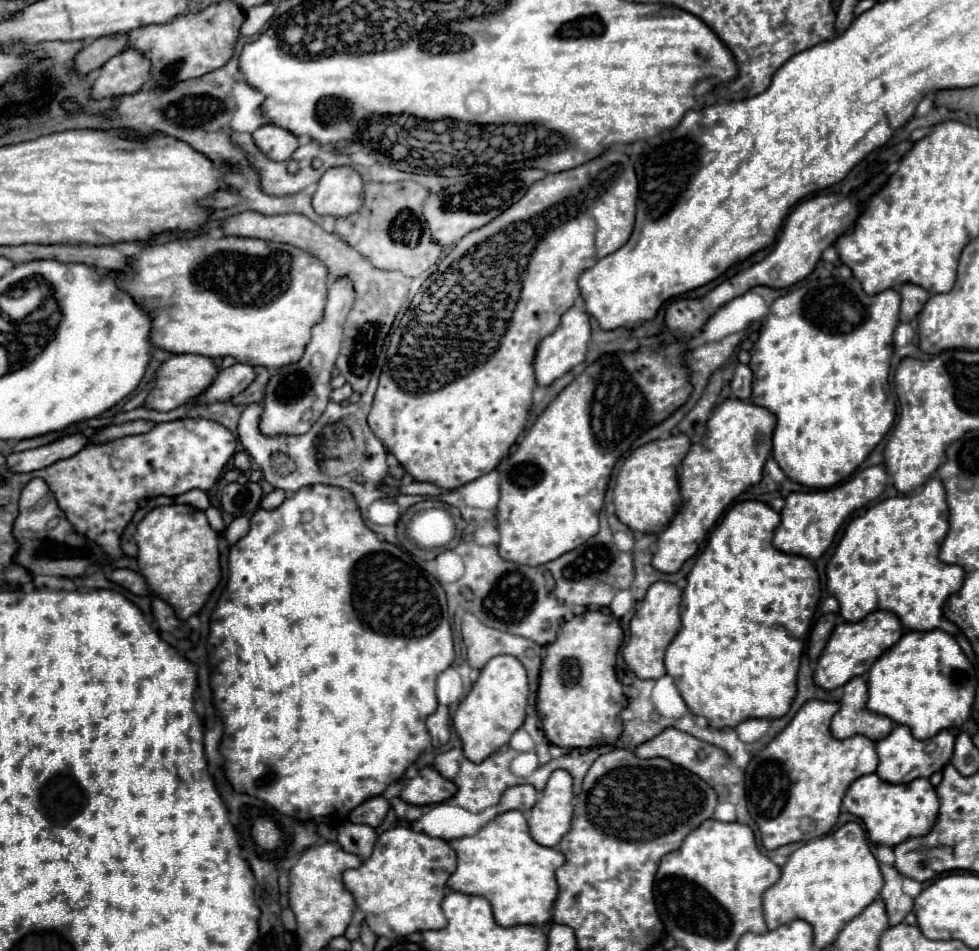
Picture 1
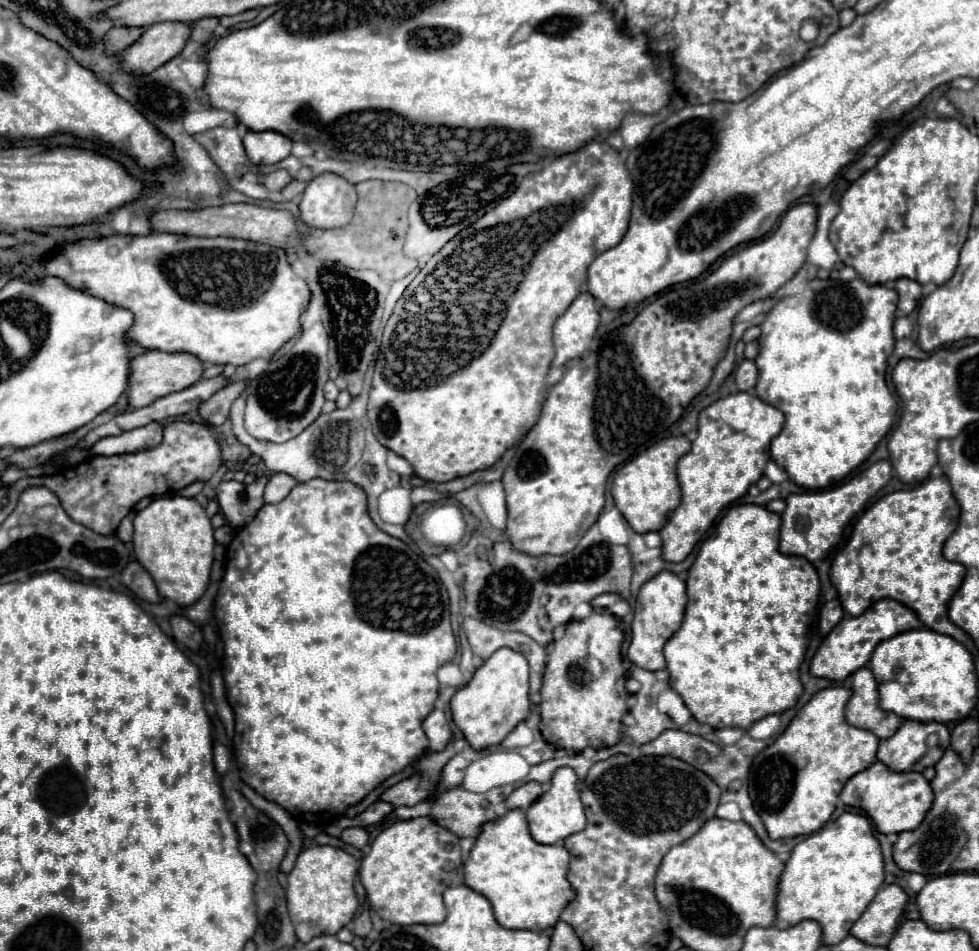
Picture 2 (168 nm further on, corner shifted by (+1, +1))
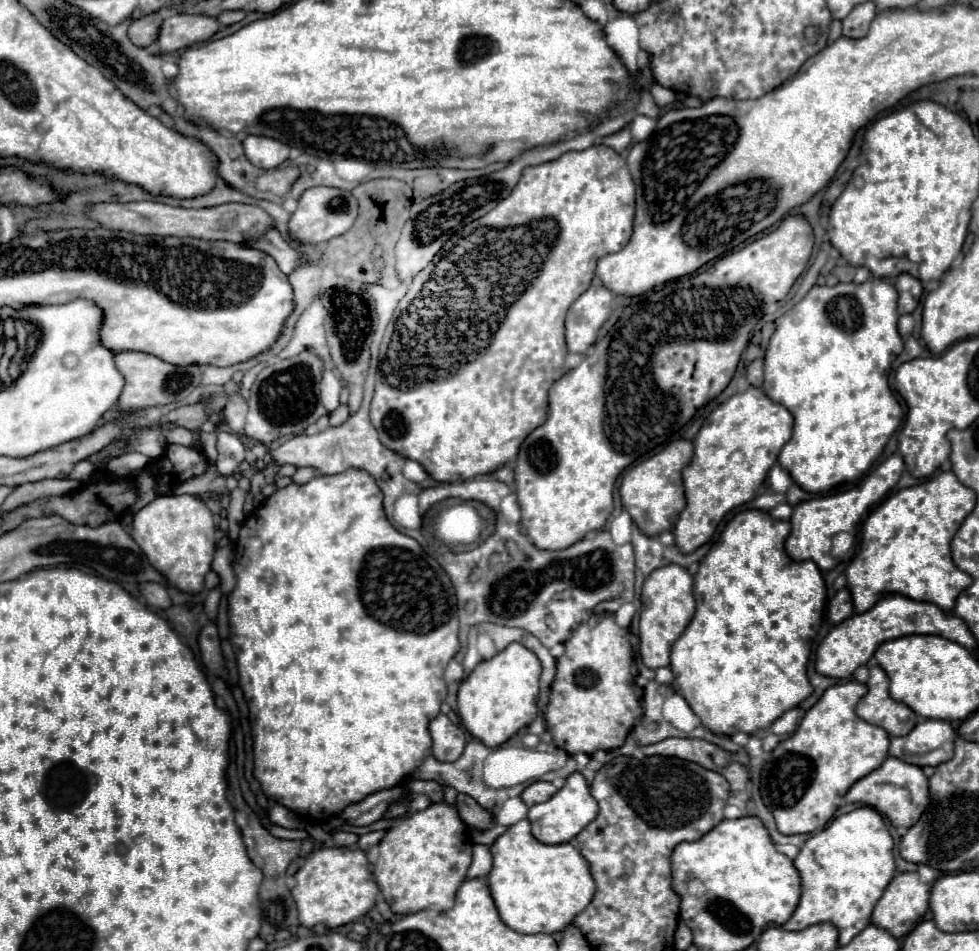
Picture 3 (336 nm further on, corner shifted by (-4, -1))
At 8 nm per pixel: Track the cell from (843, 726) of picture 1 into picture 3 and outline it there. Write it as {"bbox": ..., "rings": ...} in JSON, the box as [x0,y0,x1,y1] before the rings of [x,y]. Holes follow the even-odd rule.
{"bbox":[856,668,918,736],"rings":[[[870,668],[866,686],[868,694],[856,706],[862,720],[884,728],[890,736],[906,736],[918,724],[918,716],[908,706],[890,698],[888,676],[882,668]]]}

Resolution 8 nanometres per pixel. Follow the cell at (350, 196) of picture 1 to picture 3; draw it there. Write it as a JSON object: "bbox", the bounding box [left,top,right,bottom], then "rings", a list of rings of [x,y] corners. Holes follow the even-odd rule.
{"bbox":[288,186,358,244],"rings":[[[316,186],[316,188],[308,188],[300,196],[298,208],[292,214],[288,226],[290,226],[290,234],[296,240],[300,240],[304,244],[318,244],[318,242],[326,242],[326,240],[330,240],[334,236],[340,236],[346,230],[350,230],[356,216],[358,216],[358,202],[348,190]]]}

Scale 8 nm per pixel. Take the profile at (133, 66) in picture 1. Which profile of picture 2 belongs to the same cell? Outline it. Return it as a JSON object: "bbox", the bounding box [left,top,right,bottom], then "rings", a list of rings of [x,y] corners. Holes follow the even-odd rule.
{"bbox":[121,22,191,74],"rings":[[[159,22],[149,26],[143,36],[121,54],[123,68],[149,74],[175,58],[191,36],[187,22]]]}

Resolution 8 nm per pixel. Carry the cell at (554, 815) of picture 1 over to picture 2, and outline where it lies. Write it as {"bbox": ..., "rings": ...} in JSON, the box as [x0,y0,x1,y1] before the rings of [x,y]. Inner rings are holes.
{"bbox":[527,768,587,844],"rings":[[[559,768],[551,780],[551,788],[539,798],[535,800],[529,810],[527,810],[527,822],[529,822],[529,830],[535,842],[539,844],[559,844],[563,842],[567,836],[579,832],[585,828],[587,820],[585,820],[585,812],[583,812],[583,804],[579,800],[579,790],[577,790],[577,776],[571,768]]]}

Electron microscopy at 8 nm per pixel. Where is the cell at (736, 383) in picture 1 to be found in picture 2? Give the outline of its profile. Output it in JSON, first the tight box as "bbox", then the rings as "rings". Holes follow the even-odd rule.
{"bbox":[735,360,757,392],"rings":[[[743,360],[735,370],[735,382],[737,388],[743,392],[749,392],[757,384],[757,366],[753,360]]]}

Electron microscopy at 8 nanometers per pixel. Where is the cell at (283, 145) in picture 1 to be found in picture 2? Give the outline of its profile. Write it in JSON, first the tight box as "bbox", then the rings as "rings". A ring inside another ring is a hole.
{"bbox":[243,130,293,164],"rings":[[[249,130],[243,138],[243,146],[247,152],[247,158],[257,164],[277,164],[283,158],[291,154],[293,142],[287,136],[281,136],[279,132],[253,132]]]}

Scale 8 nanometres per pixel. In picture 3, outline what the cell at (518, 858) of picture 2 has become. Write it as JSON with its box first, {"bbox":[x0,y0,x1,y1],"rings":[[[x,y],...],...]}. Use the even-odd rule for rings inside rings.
{"bbox":[486,820,596,934],"rings":[[[520,820],[518,824],[506,828],[506,832],[502,836],[498,836],[496,842],[490,846],[490,852],[494,858],[492,870],[486,876],[490,894],[496,902],[502,922],[506,922],[506,926],[510,926],[512,930],[516,930],[520,934],[538,934],[538,932],[554,934],[554,932],[564,930],[572,922],[572,918],[590,904],[590,900],[596,892],[594,880],[590,876],[584,856],[572,844],[548,846],[548,844],[538,842],[530,832],[528,820]]]}

